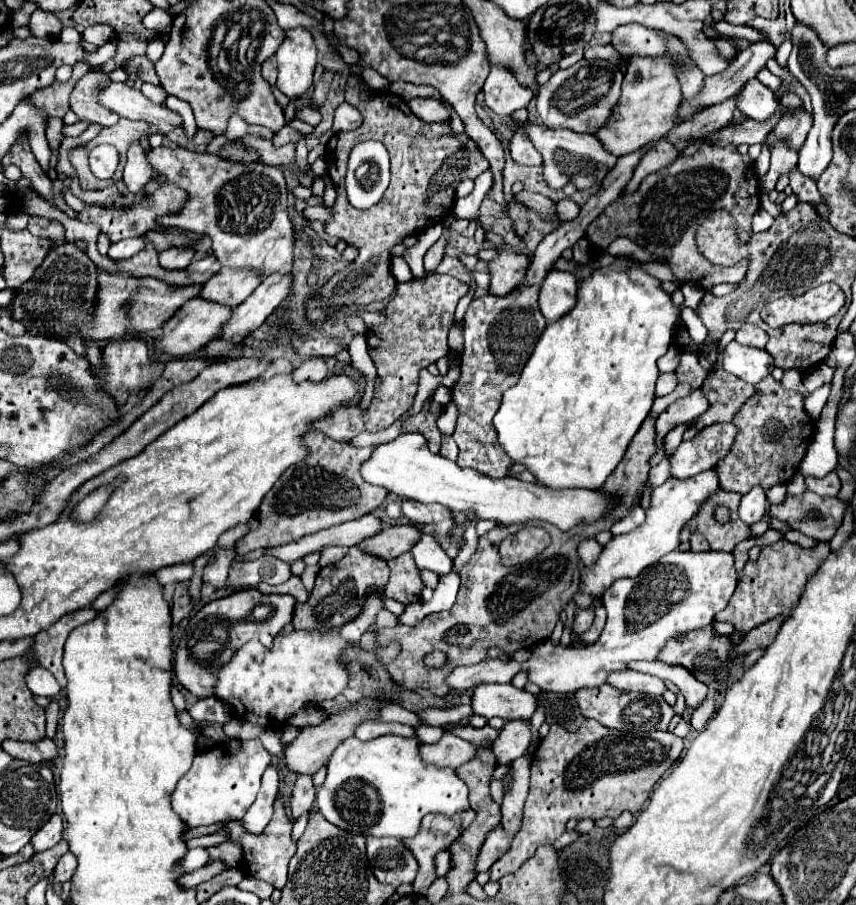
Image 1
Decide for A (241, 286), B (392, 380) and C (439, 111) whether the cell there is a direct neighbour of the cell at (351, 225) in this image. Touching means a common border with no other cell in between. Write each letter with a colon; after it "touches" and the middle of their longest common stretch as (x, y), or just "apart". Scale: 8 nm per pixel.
A: apart
B: touches (392, 294)
C: touches (421, 119)

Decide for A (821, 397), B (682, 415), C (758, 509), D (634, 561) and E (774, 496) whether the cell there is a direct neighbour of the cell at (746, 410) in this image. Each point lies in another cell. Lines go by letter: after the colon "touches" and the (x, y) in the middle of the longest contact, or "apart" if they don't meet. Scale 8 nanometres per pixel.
A: touches (806, 411)
B: apart
C: touches (754, 487)
D: touches (717, 477)
E: touches (775, 484)

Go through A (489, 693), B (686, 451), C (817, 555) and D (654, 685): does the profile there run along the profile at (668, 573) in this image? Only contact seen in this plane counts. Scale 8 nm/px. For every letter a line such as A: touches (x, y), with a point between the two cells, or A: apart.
A: touches (491, 682)
B: apart
C: touches (730, 598)
D: touches (614, 671)

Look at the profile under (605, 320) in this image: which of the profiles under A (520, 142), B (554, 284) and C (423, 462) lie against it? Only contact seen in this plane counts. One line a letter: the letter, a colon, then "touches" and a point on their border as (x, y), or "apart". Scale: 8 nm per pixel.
A: apart
B: touches (570, 308)
C: touches (565, 487)

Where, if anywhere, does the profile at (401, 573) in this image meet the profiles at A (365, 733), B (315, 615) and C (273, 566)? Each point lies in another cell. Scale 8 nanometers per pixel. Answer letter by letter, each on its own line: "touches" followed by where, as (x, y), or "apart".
A: apart
B: touches (389, 576)
C: apart

